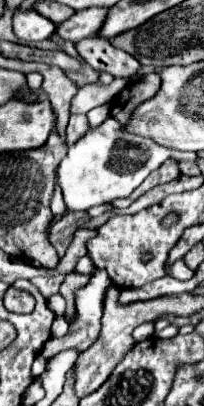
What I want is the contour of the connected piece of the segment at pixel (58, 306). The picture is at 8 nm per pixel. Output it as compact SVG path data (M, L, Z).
M54 294L54 296L48 298L48 306L50 306L50 310L52 310L56 316L64 316L66 300L64 300L60 294Z

